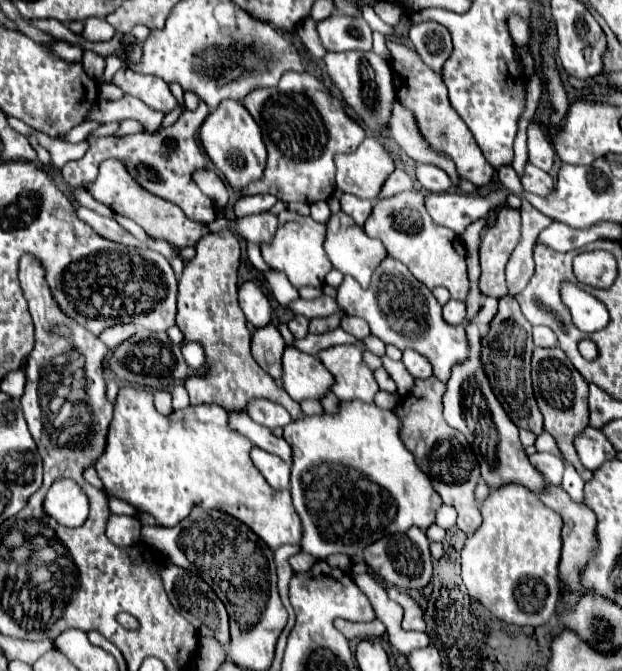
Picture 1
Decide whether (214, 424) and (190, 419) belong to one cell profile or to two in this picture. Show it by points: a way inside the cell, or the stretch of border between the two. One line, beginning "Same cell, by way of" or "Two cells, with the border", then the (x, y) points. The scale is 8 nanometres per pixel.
Same cell, by way of (211, 433)

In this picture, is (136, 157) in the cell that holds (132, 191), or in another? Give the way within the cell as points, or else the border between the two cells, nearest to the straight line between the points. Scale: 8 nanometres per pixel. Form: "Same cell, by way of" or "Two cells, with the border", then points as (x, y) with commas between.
Two cells, with the border (109, 159), (118, 159), (120, 162), (123, 162), (130, 176), (135, 181), (138, 181), (138, 184), (144, 190), (159, 197)

